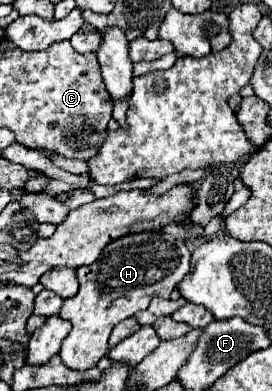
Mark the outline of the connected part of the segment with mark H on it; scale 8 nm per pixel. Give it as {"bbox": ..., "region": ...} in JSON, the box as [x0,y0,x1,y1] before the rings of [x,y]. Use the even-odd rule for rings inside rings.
{"bbox":[60,232,190,370],"region":[[[142,232],[128,234],[112,240],[106,246],[106,254],[92,266],[78,268],[80,290],[74,298],[64,300],[60,318],[72,322],[70,334],[62,342],[60,358],[70,370],[88,370],[98,364],[102,356],[108,354],[108,338],[112,328],[146,310],[146,288],[170,288],[170,282],[178,282],[178,274],[168,264],[156,262],[180,262],[180,280],[190,272],[190,250],[184,240],[176,240],[162,232]]]}

